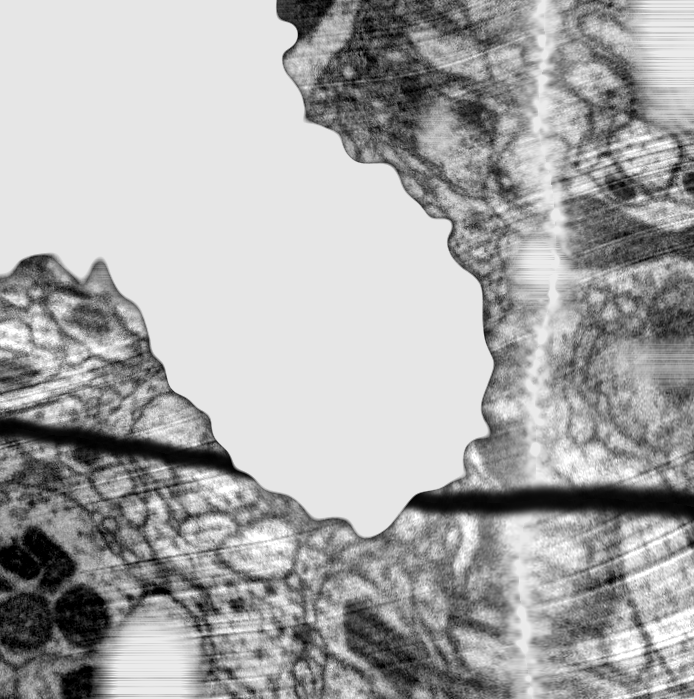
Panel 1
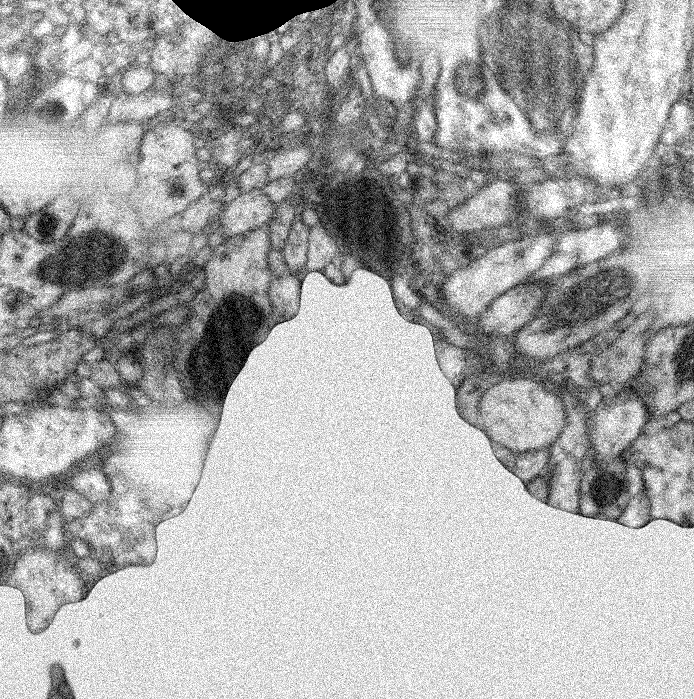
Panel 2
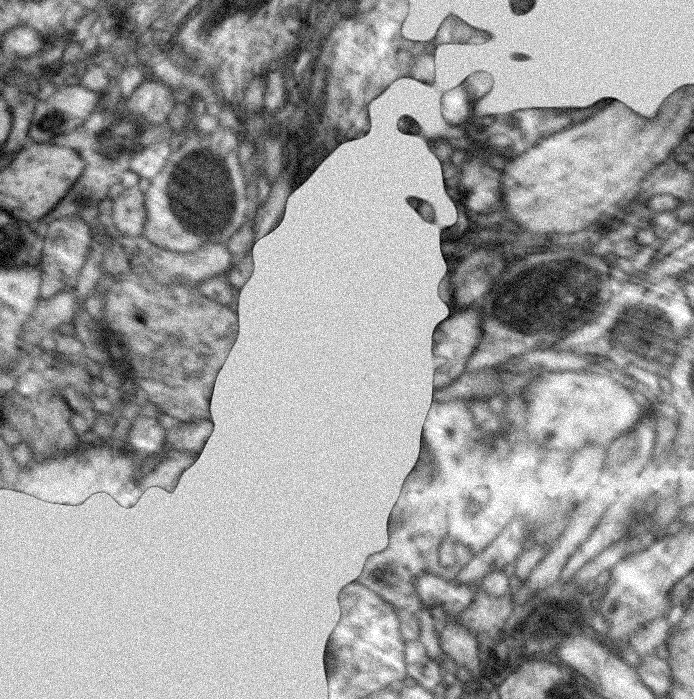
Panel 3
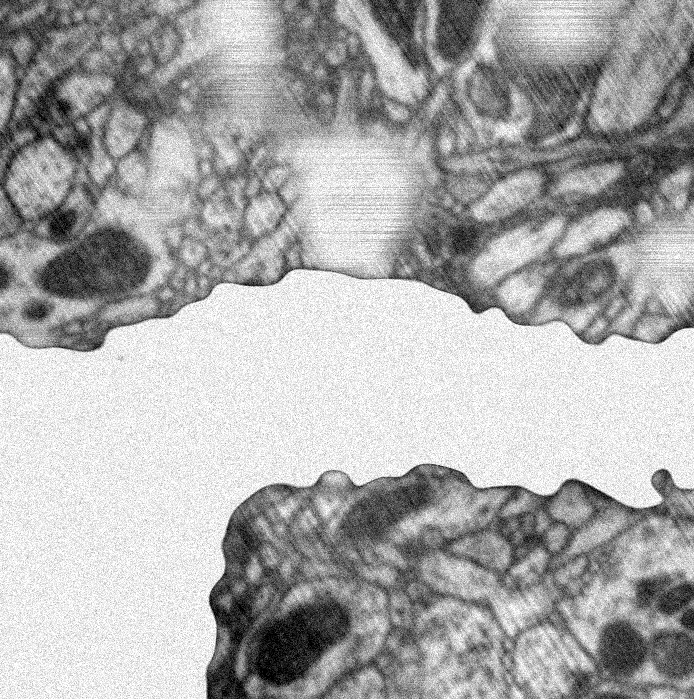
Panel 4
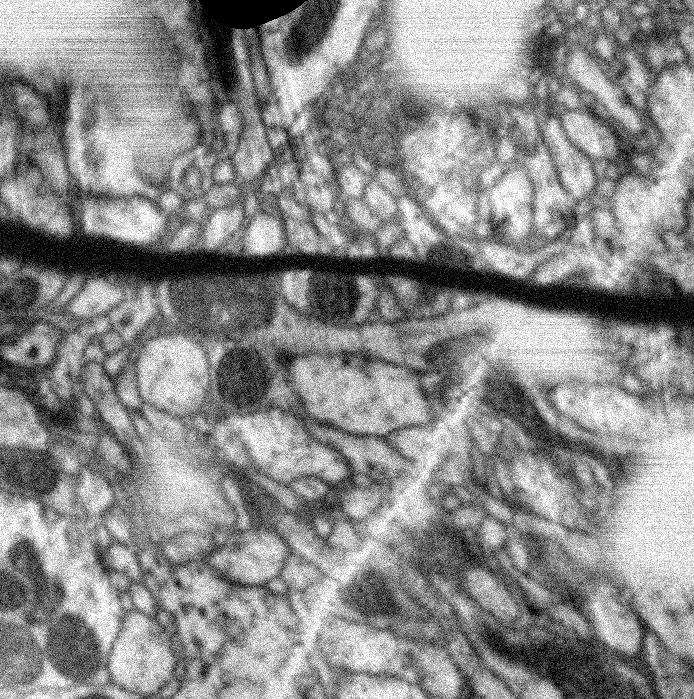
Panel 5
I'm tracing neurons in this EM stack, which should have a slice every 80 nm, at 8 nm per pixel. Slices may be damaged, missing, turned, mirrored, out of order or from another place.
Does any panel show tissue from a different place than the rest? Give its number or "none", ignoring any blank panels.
none

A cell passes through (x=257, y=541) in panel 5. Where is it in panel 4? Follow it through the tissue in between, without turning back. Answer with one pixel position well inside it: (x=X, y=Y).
(x=514, y=611)

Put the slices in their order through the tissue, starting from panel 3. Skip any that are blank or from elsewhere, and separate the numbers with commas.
3, 2, 4, 1, 5

